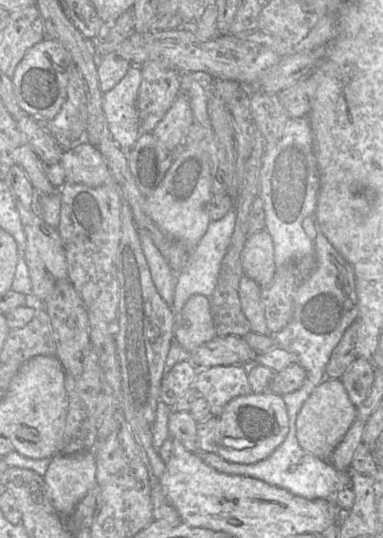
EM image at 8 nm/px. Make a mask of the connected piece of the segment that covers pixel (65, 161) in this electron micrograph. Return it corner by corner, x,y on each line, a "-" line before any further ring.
89,142
77,143
70,149
64,149
60,164
65,182
68,183
97,187
112,180
102,154

